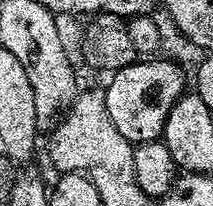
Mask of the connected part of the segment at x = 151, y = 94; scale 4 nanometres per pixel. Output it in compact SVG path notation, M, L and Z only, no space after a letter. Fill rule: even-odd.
M147 57L114 72L110 76L111 84L105 87L105 103L113 125L134 145L156 142L163 134L173 105L185 94L182 69L167 59L159 58Z

